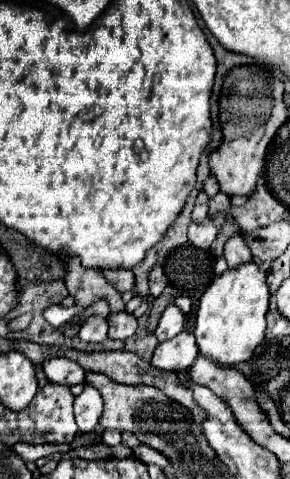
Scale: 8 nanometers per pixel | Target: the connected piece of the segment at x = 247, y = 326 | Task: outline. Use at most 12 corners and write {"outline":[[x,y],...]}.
{"outline":[[255,262],[211,282],[195,314],[199,352],[247,362],[265,334],[267,274]]}

